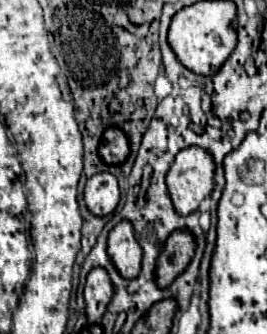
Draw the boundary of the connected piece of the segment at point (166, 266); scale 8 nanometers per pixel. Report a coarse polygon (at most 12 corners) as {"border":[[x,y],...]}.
{"border":[[189,231],[169,235],[155,267],[155,283],[169,287],[189,265],[195,239]]}

